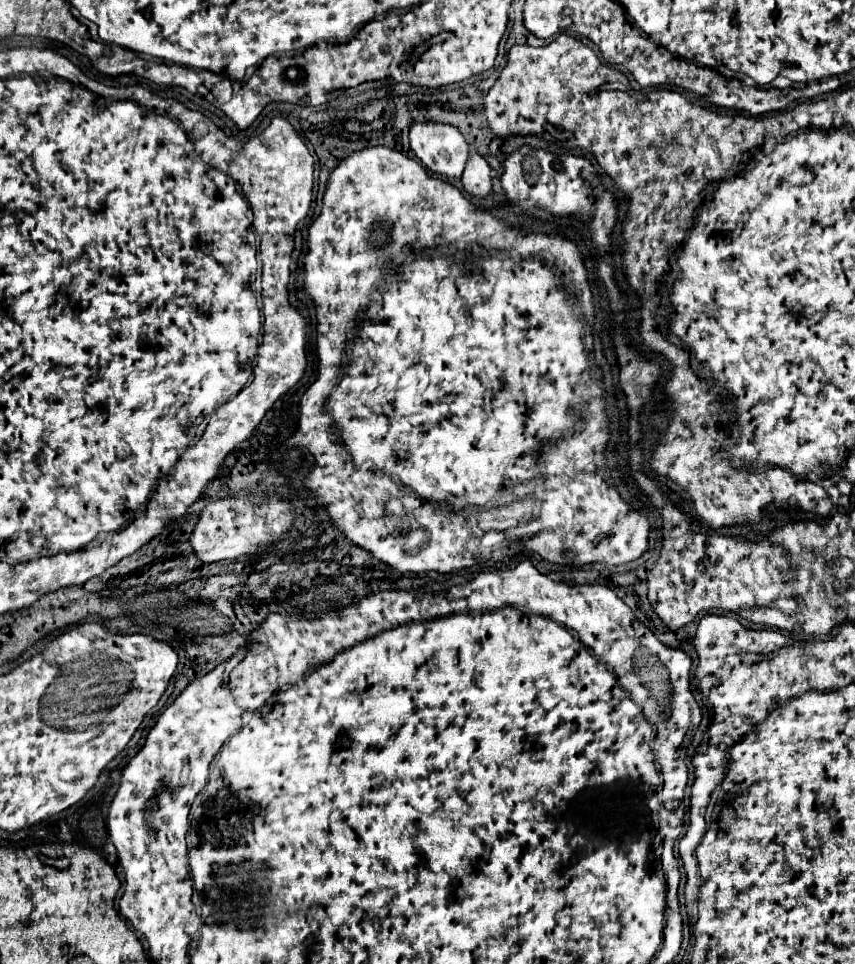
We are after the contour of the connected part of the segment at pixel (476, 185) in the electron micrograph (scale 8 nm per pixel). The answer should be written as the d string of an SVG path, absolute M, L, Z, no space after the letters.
M470 150L470 158L466 162L466 170L462 174L462 184L464 190L472 196L488 196L492 192L492 176L490 176L492 168L488 166L488 162L476 152Z

